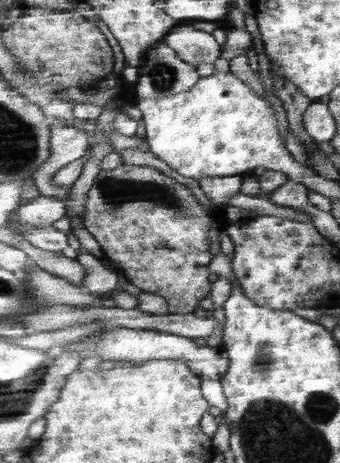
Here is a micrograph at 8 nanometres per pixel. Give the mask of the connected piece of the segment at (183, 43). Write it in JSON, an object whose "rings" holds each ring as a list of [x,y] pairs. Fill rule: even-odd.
{"rings":[[[182,24],[172,31],[166,42],[178,51],[179,57],[194,66],[214,64],[223,57],[223,46],[214,33]]]}

